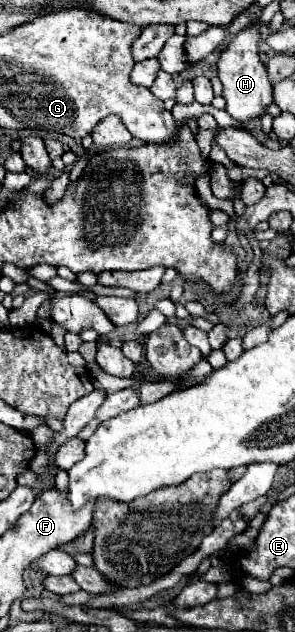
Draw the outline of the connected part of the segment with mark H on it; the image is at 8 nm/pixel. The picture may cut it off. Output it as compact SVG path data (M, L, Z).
M258 27L242 29L234 35L232 41L222 49L218 59L218 77L224 85L224 99L226 99L226 111L240 123L246 123L248 119L258 119L264 115L266 107L274 101L272 99L272 85L268 83L266 65L258 57L258 39L260 31Z

